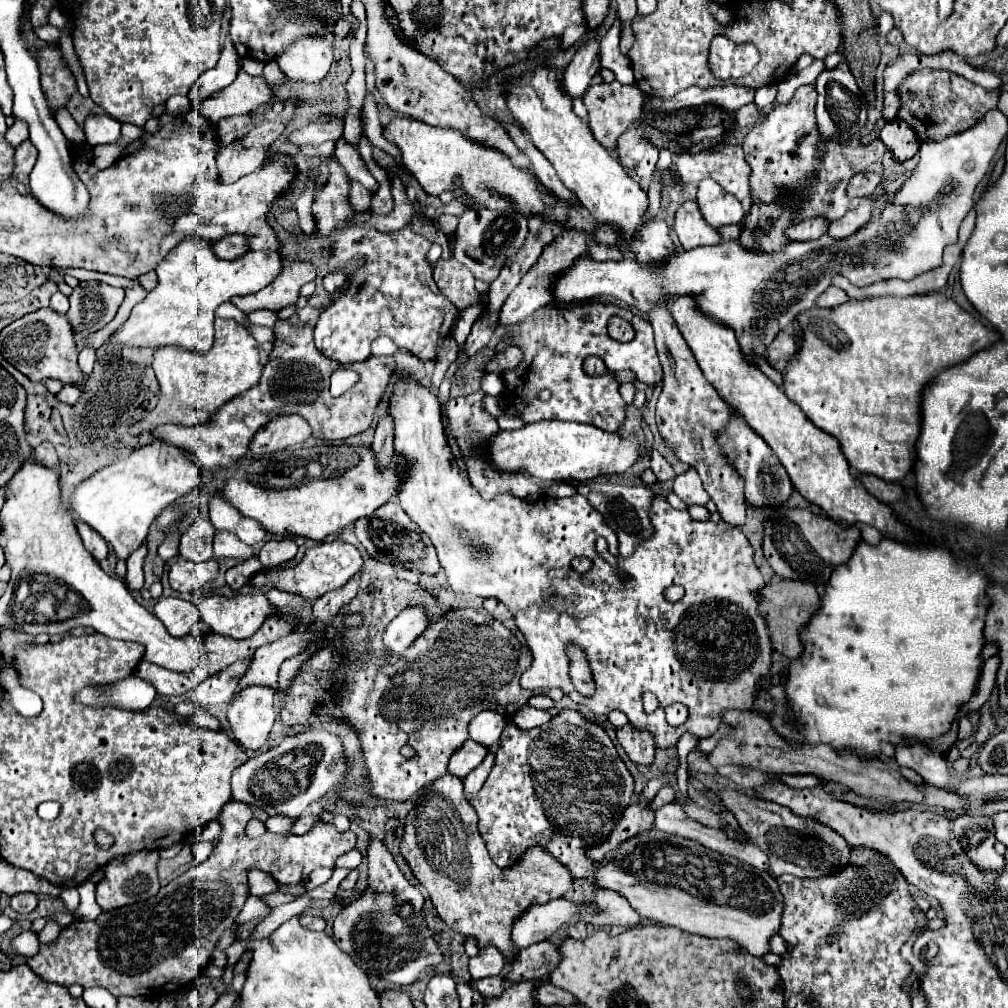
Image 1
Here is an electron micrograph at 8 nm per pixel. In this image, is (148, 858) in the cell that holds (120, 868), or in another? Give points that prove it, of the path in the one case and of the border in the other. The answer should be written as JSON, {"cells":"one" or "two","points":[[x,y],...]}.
{"cells":"one","points":[[124,872]]}

